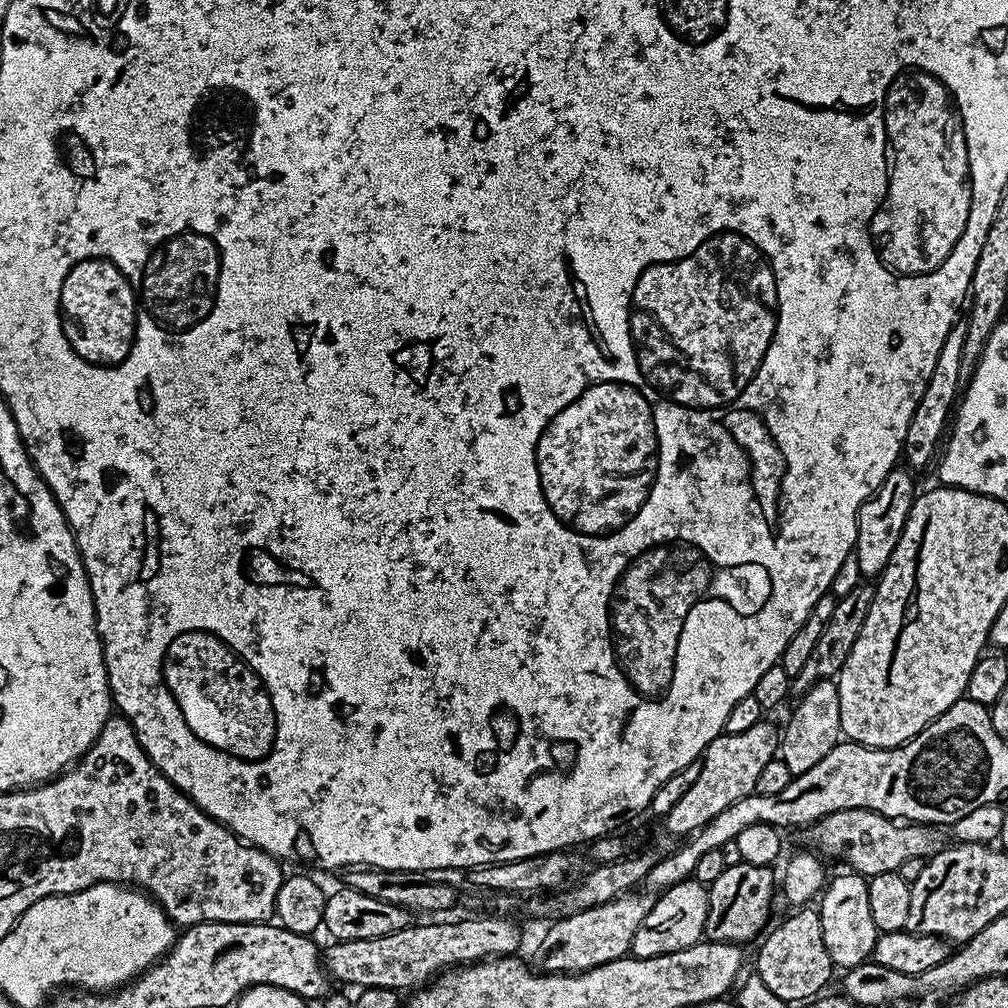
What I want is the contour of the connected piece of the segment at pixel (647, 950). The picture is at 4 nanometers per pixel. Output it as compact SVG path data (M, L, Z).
M689 878L670 886L655 897L650 914L646 914L642 926L638 926L638 934L634 934L631 955L637 960L645 960L686 950L701 943L705 939L707 913L708 890L705 885L699 884L695 878Z

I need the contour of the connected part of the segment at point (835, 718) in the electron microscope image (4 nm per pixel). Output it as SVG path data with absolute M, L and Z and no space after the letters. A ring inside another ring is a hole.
M835 679L823 680L810 686L810 690L803 692L797 700L800 701L797 702L788 725L782 728L778 749L778 758L786 762L792 776L806 774L806 770L813 768L817 762L822 762L822 758L826 758L826 754L830 754L830 750L834 750L834 746L842 740L842 706Z

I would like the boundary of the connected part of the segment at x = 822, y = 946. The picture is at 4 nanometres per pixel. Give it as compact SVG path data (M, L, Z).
M804 906L793 912L796 913L786 917L776 929L773 927L759 941L761 944L756 952L754 972L762 978L767 989L772 990L778 998L787 1002L793 1000L808 1002L819 997L827 989L824 987L827 986L832 972L834 973L834 965L826 950L826 942L822 942L819 911L815 907Z

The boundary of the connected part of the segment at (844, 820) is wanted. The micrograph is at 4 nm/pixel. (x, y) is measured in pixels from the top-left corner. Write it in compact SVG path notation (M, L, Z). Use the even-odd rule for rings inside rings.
M865 808L838 810L834 814L815 820L803 829L805 849L827 858L849 864L853 873L871 878L887 872L899 872L906 858L931 858L940 851L942 841L931 827L915 822L901 822Z

